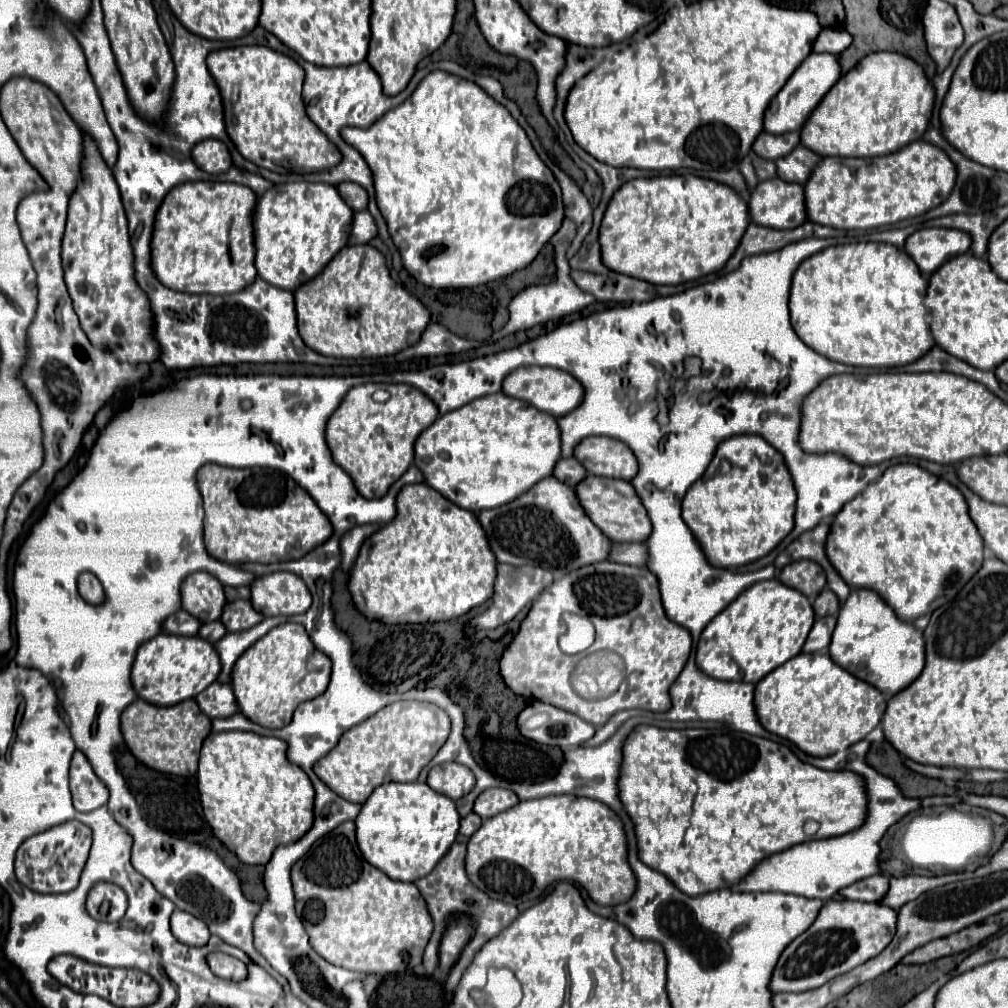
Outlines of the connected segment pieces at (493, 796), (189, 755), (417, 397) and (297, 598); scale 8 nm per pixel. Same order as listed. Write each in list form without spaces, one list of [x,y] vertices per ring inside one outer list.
[[[489,788],[485,790],[477,800],[475,800],[475,812],[485,812],[481,814],[481,818],[491,818],[507,808],[513,808],[519,802],[517,794],[513,790],[505,790],[505,788]]]
[[[135,700],[121,714],[121,730],[131,754],[145,766],[175,776],[195,776],[203,740],[211,732],[211,718],[205,716],[195,700],[175,706],[155,706],[145,700]]]
[[[361,384],[347,392],[337,412],[327,422],[327,444],[335,464],[355,482],[365,498],[383,498],[413,462],[415,438],[439,418],[431,398],[407,384]]]
[[[273,572],[251,584],[251,602],[263,616],[293,616],[307,612],[313,598],[299,576]]]

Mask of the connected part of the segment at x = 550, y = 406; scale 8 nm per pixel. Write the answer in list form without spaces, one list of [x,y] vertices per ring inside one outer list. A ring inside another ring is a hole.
[[[537,366],[519,368],[517,372],[509,374],[505,378],[503,392],[507,392],[513,398],[525,400],[531,406],[535,406],[535,408],[539,408],[539,410],[543,410],[543,412],[547,412],[547,414],[551,414],[555,418],[561,418],[561,416],[573,412],[583,402],[583,396],[585,396],[585,388],[581,386],[581,382],[577,378],[573,378],[571,374],[567,374],[565,370],[559,370],[559,368],[537,368]]]

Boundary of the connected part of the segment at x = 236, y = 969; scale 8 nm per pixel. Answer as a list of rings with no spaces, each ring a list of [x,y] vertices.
[[[213,952],[207,956],[207,962],[209,962],[213,974],[219,978],[233,980],[233,982],[241,982],[247,978],[247,964],[229,956],[229,954]]]

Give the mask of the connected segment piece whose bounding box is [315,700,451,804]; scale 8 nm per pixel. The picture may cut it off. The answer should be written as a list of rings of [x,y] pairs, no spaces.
[[[393,702],[359,726],[343,734],[339,744],[315,764],[315,774],[345,800],[363,804],[369,794],[385,782],[413,782],[433,760],[451,734],[451,720],[445,710],[431,702]]]

